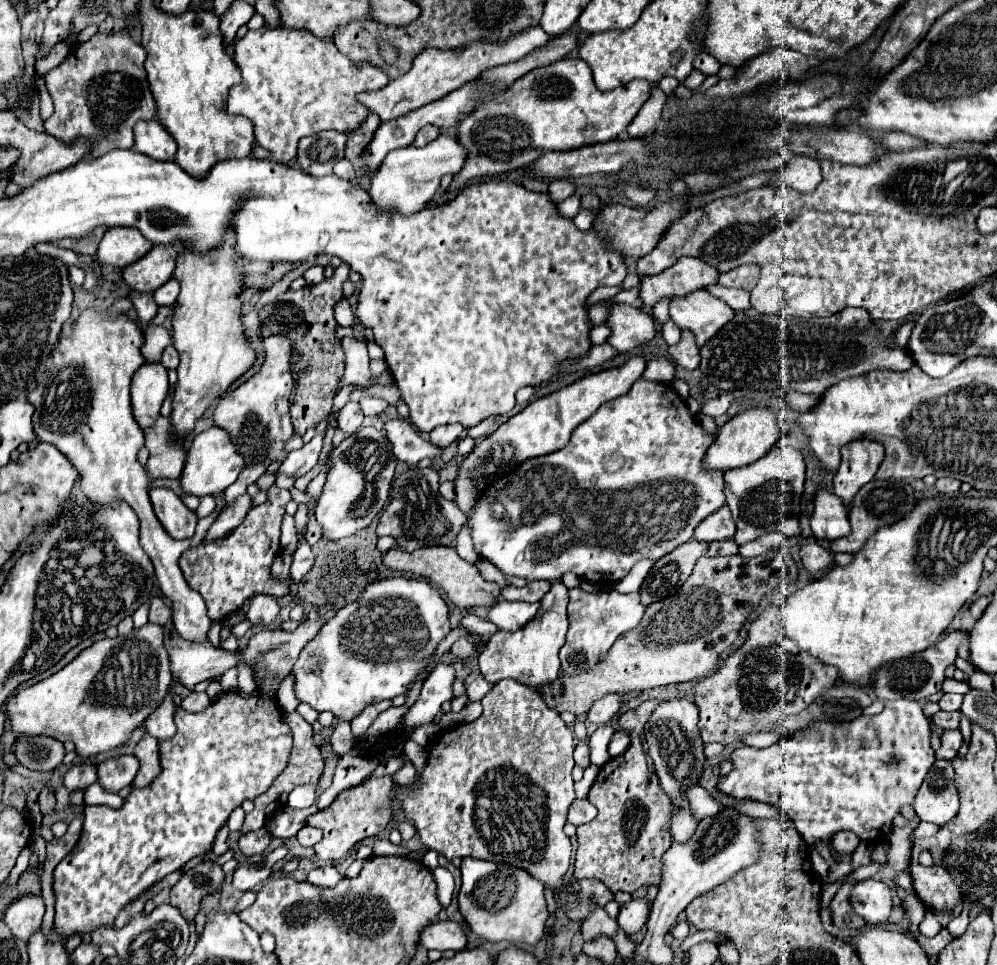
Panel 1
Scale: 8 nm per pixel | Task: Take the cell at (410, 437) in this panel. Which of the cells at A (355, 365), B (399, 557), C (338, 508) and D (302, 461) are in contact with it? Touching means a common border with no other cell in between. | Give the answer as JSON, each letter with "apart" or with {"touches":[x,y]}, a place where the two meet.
{"A":"apart","B":"apart","C":{"touches":[389,441]},"D":"apart"}

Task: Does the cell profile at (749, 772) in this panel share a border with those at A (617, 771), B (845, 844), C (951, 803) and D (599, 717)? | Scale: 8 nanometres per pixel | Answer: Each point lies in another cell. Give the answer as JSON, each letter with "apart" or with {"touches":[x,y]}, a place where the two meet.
{"A":"apart","B":{"touches":[848,831]},"C":{"touches":[922,781]},"D":"apart"}

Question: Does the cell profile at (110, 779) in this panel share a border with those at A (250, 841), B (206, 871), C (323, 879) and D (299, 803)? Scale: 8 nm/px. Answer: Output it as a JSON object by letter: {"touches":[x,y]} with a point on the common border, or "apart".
{"A":"apart","B":"apart","C":"apart","D":"apart"}

